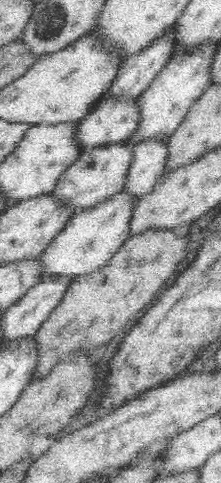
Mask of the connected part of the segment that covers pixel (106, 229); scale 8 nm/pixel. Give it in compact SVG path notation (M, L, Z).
M118 191L112 197L96 207L77 211L66 222L56 237L42 250L36 258L43 277L63 277L73 281L76 277L90 275L104 267L107 261L119 250L120 245L128 239L130 218L138 199Z

